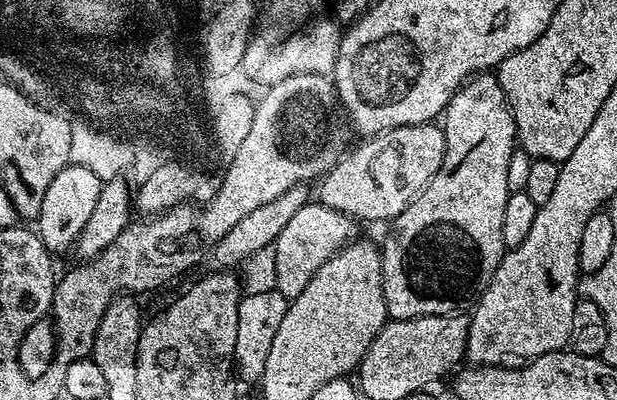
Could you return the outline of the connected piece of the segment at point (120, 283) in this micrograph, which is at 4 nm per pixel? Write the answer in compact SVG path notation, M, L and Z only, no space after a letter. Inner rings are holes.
M210 201L205 206L187 202L155 217L142 218L140 222L131 221L100 255L79 263L80 266L68 271L63 277L61 275L55 283L51 304L55 326L55 355L50 366L70 366L80 357L91 355L100 320L108 305L120 293L139 294L156 290L190 271L201 261L203 263L226 234L218 232L214 240L206 240L206 236L202 236L202 228L206 228L206 216L210 216L210 212L214 212ZM74 344L82 344L82 352L78 352Z

